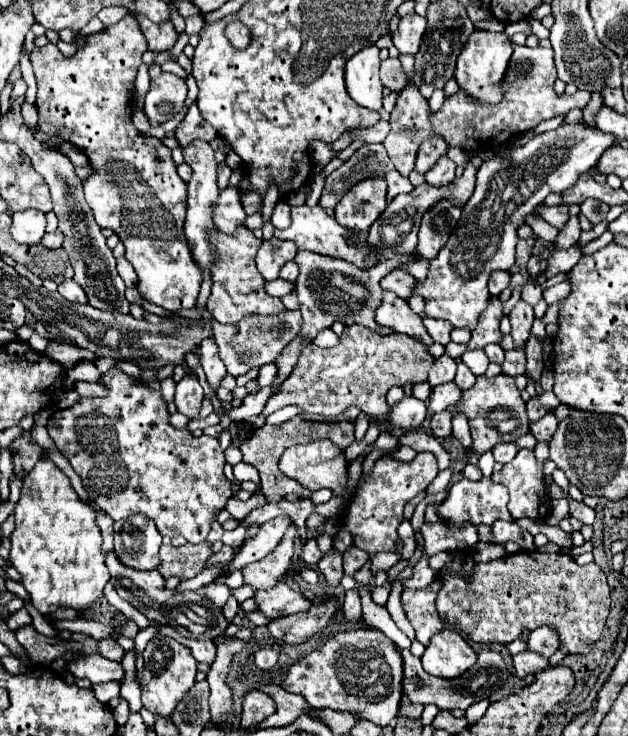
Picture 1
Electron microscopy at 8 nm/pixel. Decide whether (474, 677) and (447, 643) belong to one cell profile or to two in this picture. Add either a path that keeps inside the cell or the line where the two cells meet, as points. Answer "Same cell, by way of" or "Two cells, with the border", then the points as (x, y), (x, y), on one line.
Two cells, with the border (421, 659), (427, 674), (452, 680), (465, 674), (471, 666), (477, 663), (477, 652)

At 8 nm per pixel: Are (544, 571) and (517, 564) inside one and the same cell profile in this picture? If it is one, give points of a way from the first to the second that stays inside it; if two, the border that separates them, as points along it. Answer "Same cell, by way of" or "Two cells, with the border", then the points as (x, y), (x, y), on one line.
Same cell, by way of (531, 567)

